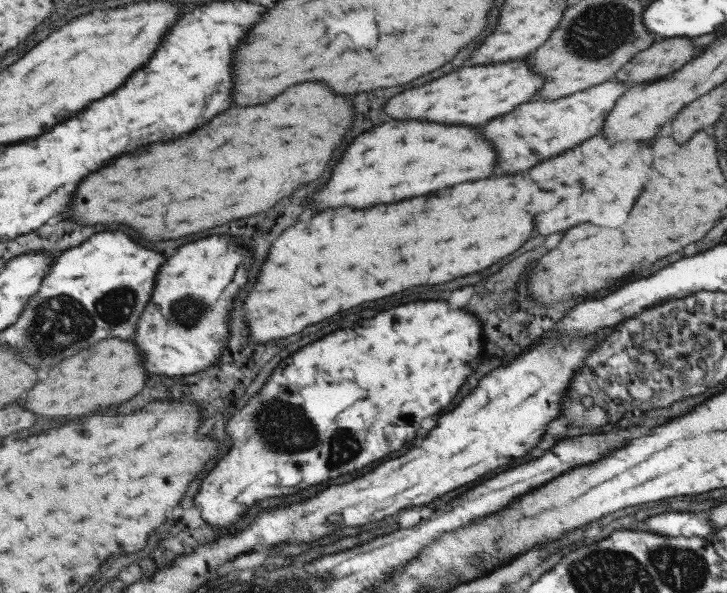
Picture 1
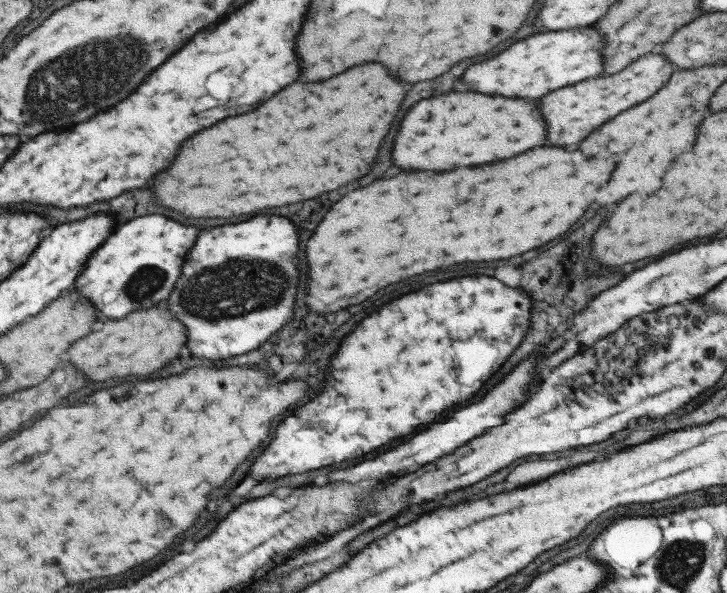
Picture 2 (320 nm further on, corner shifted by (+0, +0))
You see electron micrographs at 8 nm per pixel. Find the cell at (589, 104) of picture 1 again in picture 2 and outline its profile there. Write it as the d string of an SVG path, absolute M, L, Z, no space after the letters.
M657 50L640 56L631 64L622 68L619 72L592 77L575 83L569 88L559 88L555 92L549 92L541 98L541 114L545 118L545 124L549 128L549 146L567 146L581 142L591 130L601 126L603 122L611 120L619 112L643 102L652 94L655 94L670 78L675 70L665 56Z

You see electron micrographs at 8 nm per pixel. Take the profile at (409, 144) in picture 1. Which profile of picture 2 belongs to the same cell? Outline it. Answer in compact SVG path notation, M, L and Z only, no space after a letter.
M451 92L437 98L419 100L401 120L399 132L393 140L391 162L403 170L449 170L455 166L475 166L489 164L501 158L515 156L533 146L545 142L547 130L541 112L537 110L537 100L519 100L505 96L485 96L479 92Z

